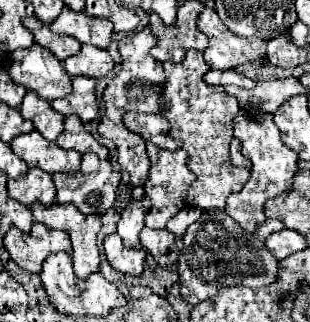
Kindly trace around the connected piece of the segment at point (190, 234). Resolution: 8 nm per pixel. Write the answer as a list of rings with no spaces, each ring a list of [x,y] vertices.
[[[204,210],[202,216],[188,226],[184,246],[178,258],[180,296],[192,306],[212,298],[224,286],[268,286],[276,280],[278,260],[268,252],[264,240],[268,234],[282,230],[280,220],[266,220],[254,232],[244,230],[224,210]]]

